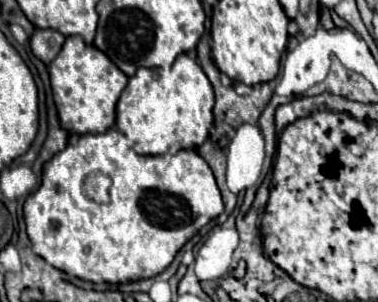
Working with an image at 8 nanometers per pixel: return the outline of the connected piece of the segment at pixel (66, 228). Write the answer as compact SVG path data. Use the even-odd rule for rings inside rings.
M109 129L107 133L99 133L99 135L79 135L75 137L73 141L69 141L69 145L59 151L57 155L51 157L51 161L47 161L43 165L43 173L41 173L41 185L37 191L33 191L25 205L23 205L23 219L25 219L25 227L27 227L27 235L29 235L29 241L33 245L33 251L43 257L49 265L77 277L77 279L83 279L83 281L91 281L91 283L111 283L111 285L117 285L117 283L129 283L129 281L139 281L139 279L149 279L149 277L155 277L159 273L163 273L171 261L175 259L177 251L201 229L205 227L211 219L215 219L217 215L223 213L223 199L221 199L221 193L219 193L219 187L215 183L215 177L211 173L211 167L207 165L207 161L203 161L203 157L199 157L197 151L179 151L175 155L157 155L157 157L151 157L151 155L137 155L131 147L127 147L125 143L125 137L123 133L119 133L117 129ZM91 173L107 173L111 177L111 189L109 189L109 195L111 195L111 201L107 205L101 205L101 203L95 203L91 199L85 197L83 193L83 179Z

